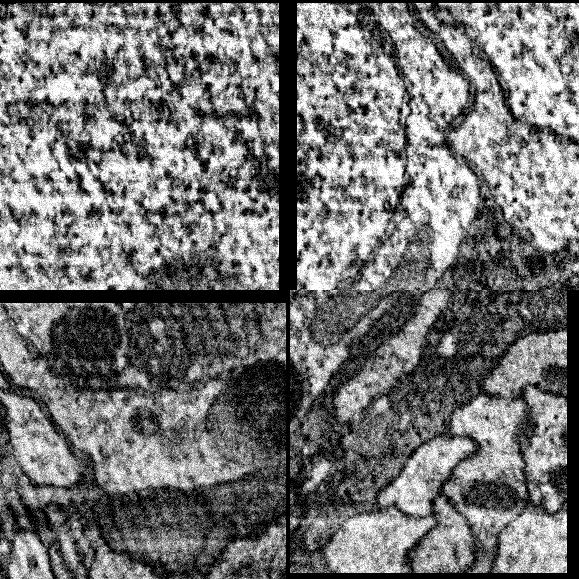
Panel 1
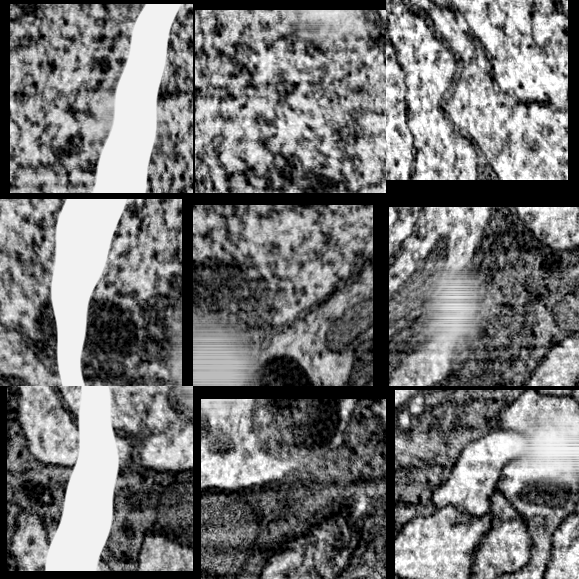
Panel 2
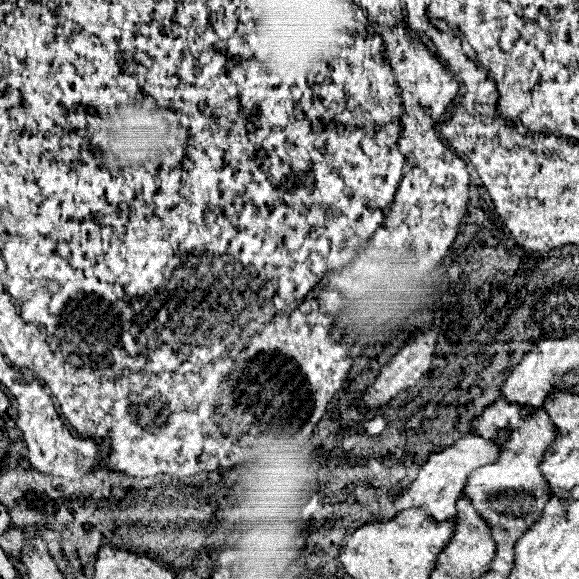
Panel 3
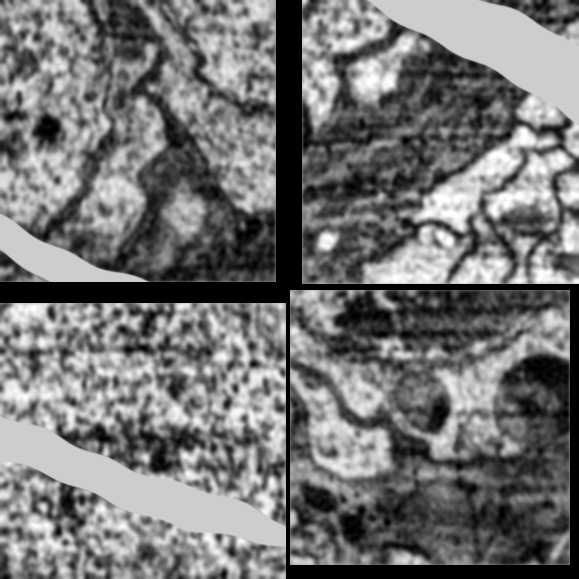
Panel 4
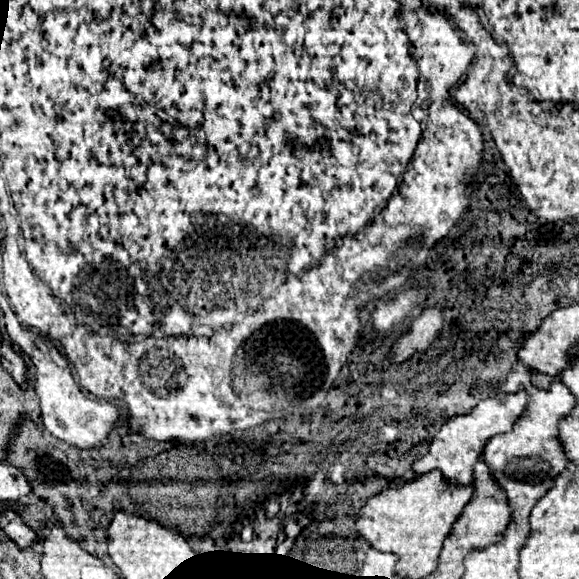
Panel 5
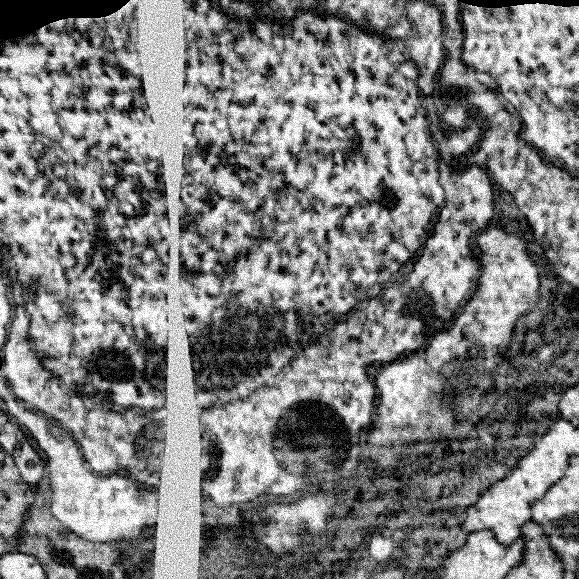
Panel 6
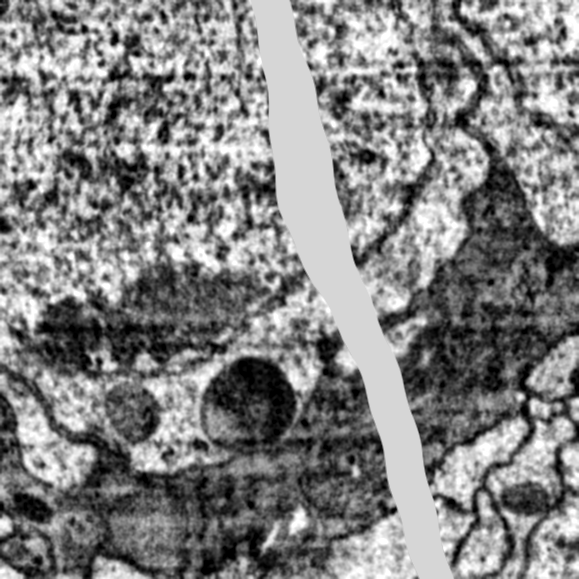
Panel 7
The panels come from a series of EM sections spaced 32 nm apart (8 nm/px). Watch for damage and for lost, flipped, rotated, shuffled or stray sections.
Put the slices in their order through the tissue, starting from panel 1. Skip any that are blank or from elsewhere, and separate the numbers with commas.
1, 2, 3, 5, 7, 4, 6

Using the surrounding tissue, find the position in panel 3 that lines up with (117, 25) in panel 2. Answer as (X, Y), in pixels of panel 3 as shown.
(134, 27)

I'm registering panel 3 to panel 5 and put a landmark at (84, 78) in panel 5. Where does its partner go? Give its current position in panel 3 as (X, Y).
(67, 114)

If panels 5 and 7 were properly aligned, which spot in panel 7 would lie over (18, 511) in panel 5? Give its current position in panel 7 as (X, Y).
(0, 550)

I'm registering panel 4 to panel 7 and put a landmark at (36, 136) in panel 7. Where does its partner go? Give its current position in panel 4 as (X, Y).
(61, 413)

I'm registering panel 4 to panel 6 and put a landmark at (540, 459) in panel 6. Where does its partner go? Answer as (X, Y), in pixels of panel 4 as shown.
(498, 156)

